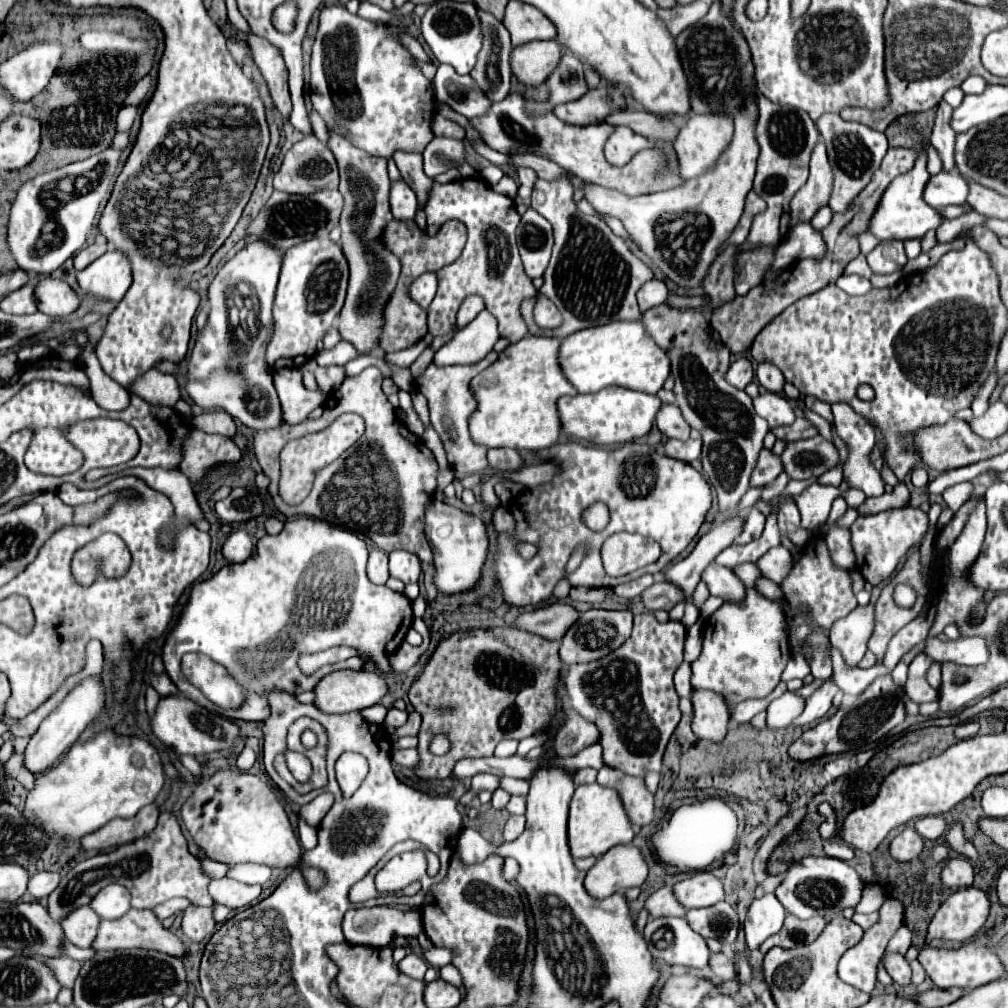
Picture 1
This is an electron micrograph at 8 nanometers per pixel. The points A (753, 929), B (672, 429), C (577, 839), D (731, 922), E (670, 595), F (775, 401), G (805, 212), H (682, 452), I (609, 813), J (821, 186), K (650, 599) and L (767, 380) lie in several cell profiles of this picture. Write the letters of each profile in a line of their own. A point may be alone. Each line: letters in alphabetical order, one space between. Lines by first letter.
A
B
C I
D
E K
F
G J
H
L

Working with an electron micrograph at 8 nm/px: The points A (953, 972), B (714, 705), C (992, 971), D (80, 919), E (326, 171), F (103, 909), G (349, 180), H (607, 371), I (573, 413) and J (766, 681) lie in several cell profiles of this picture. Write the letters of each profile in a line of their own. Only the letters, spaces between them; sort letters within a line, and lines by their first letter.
A C
B
D
E
F
G
H
I
J

